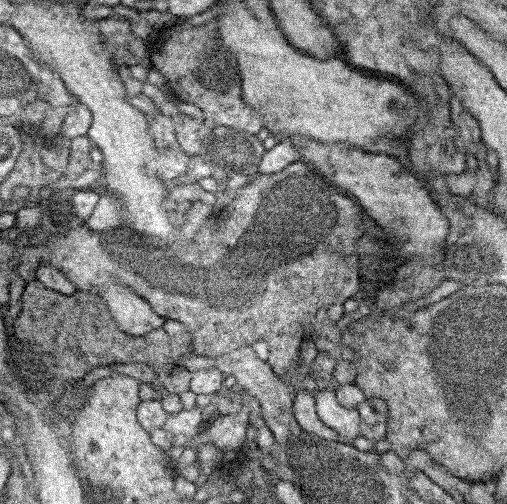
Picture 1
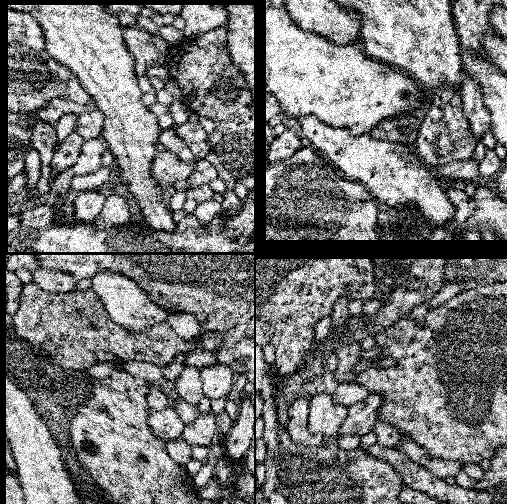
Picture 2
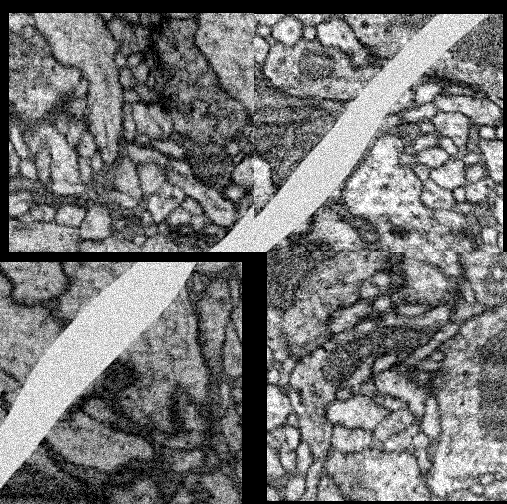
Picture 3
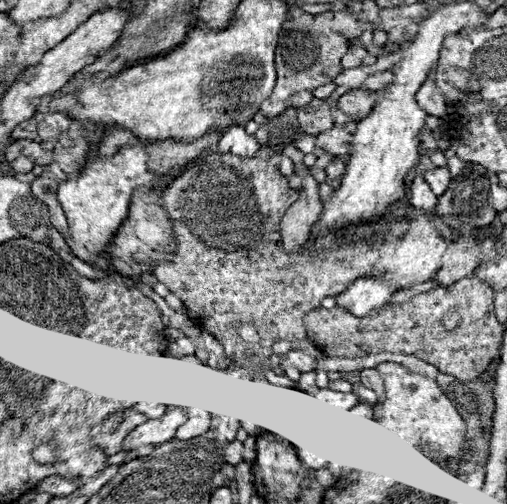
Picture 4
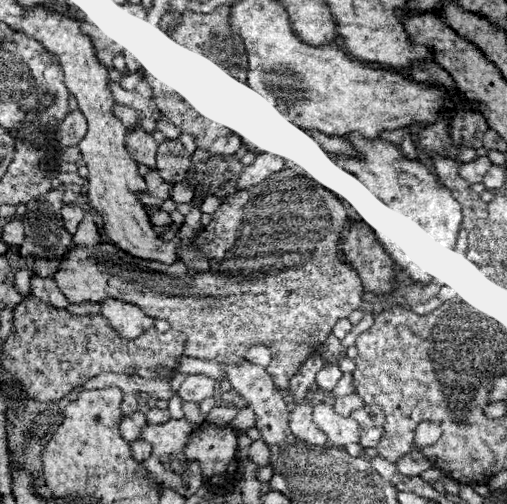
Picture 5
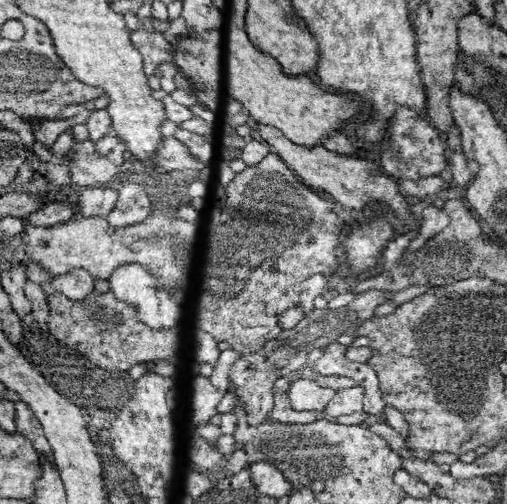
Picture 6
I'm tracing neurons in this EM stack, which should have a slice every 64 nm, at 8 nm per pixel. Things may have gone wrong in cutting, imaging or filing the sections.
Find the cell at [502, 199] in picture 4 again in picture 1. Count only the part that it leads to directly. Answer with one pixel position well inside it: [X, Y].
[27, 218]

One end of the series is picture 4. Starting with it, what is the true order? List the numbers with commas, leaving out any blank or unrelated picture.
4, 5, 1, 2, 6, 3

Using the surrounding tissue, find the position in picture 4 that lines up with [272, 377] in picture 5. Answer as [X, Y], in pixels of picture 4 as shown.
[236, 347]

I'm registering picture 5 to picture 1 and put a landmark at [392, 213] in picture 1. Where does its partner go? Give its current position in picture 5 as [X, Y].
[400, 199]

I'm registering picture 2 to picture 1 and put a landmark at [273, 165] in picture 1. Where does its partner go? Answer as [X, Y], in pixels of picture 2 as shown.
[282, 152]

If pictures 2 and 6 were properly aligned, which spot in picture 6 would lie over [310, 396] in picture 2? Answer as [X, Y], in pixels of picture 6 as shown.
[289, 383]

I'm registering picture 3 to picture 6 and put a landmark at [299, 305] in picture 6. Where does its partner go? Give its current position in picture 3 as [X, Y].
[358, 309]

